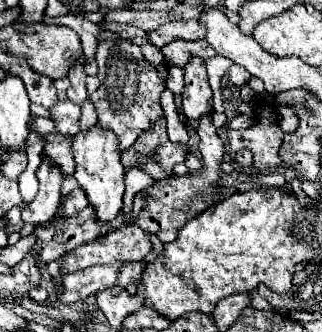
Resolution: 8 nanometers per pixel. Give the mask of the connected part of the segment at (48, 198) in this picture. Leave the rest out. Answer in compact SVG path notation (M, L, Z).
M47 153L41 157L41 165L37 169L37 179L39 179L39 193L37 199L23 209L23 221L25 223L45 223L49 221L61 203L61 183L63 183L63 171L61 165L57 165Z

